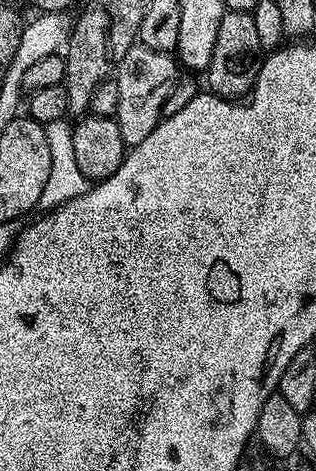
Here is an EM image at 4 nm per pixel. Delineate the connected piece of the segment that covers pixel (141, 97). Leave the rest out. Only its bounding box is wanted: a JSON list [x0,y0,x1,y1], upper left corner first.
[115,43,179,147]

